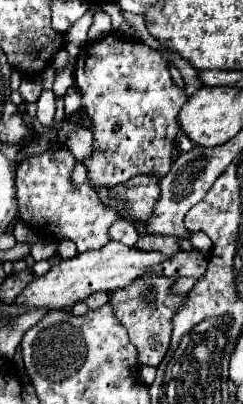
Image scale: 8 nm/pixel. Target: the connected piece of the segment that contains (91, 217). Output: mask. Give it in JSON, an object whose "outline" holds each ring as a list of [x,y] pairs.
{"outline":[[[67,147],[57,151],[45,151],[37,157],[25,159],[17,169],[17,201],[19,217],[23,223],[39,225],[39,235],[51,233],[55,239],[71,239],[77,245],[77,251],[99,249],[109,241],[109,227],[119,219],[113,209],[107,209],[89,183],[73,187],[69,181],[75,157]]]}

